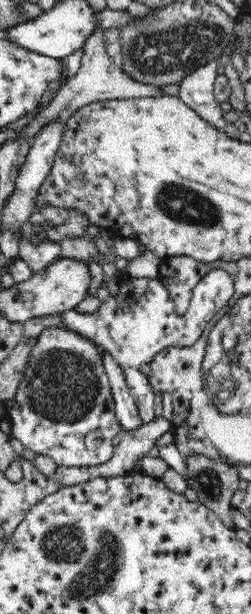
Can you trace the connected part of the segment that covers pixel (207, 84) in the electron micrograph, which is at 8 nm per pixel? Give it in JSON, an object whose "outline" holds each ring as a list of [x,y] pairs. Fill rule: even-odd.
{"outline":[[[207,63],[186,73],[186,77],[176,85],[176,93],[201,119],[213,125],[217,131],[224,131],[228,122],[225,121],[224,112],[213,93],[217,68],[217,64]]]}

